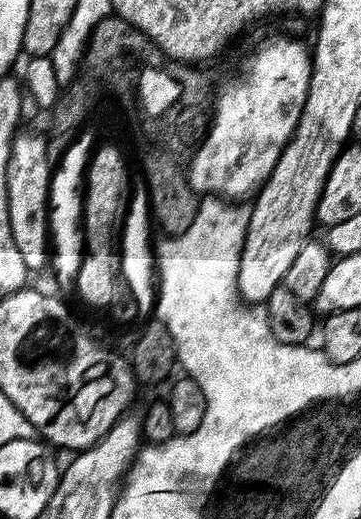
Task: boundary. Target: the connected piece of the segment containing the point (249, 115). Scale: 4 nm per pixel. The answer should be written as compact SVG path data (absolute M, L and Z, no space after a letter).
M280 37L262 46L248 61L246 71L238 77L228 80L218 89L212 112L212 127L208 127L205 136L191 156L188 180L191 188L200 195L217 194L236 199L250 193L255 194L265 186L282 156L282 150L293 137L298 119L306 101L308 87L313 71L313 56L298 41Z

